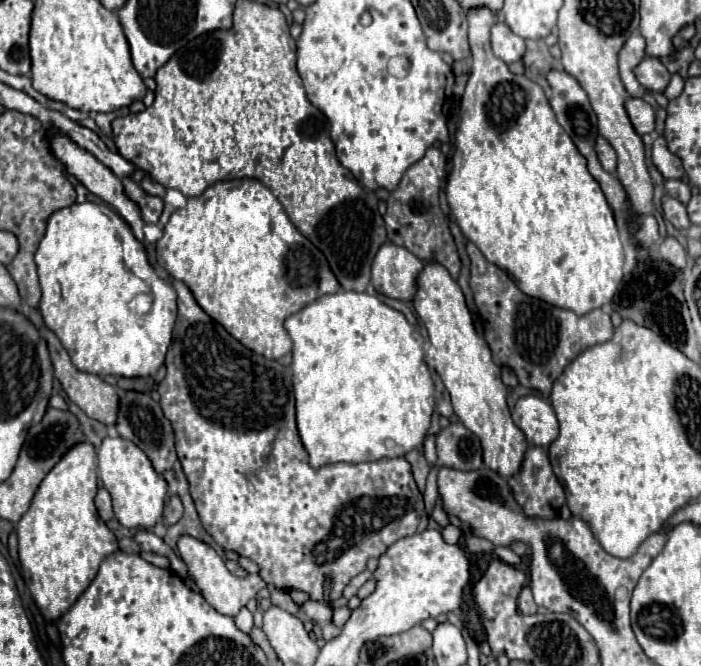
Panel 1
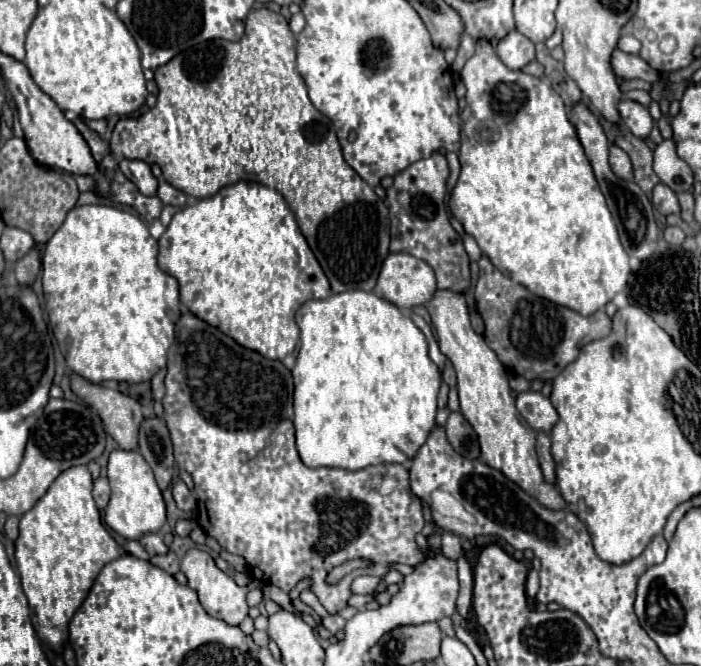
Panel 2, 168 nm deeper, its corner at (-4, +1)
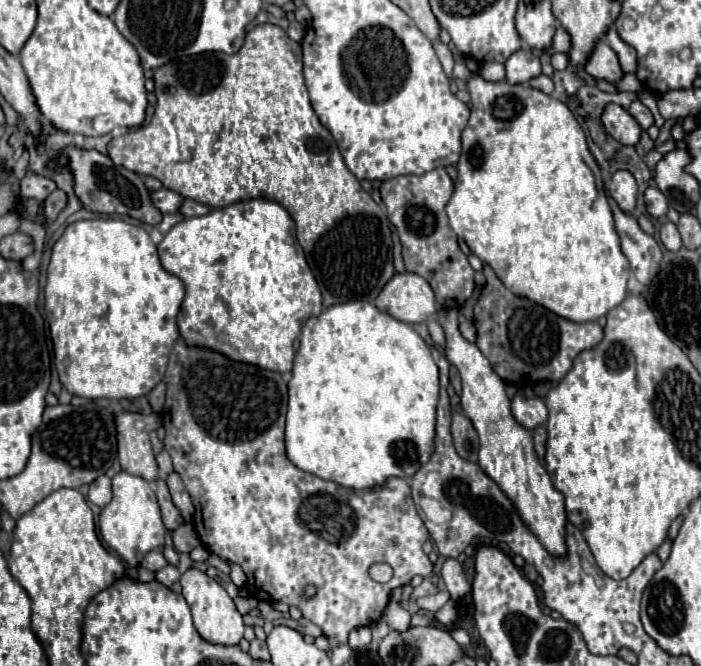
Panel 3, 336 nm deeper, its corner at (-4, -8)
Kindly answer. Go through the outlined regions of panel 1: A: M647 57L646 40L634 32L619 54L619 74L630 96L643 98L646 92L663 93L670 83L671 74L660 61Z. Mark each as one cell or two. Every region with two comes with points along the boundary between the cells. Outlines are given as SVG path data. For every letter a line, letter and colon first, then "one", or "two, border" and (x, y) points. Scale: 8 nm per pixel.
A: two, border (646, 57), (635, 67), (634, 72), (637, 80), (647, 91)

